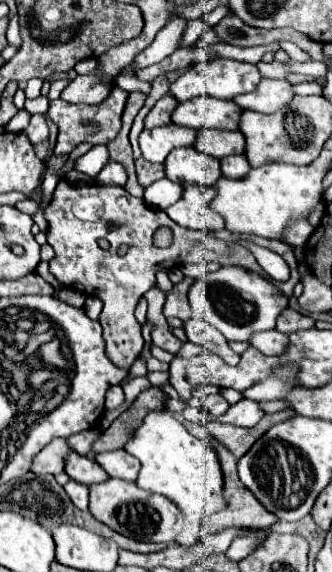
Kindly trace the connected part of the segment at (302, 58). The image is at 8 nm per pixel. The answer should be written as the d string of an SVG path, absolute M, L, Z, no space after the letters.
M280 42L280 47L284 49L288 56L295 62L304 63L312 60L306 52L291 42Z

